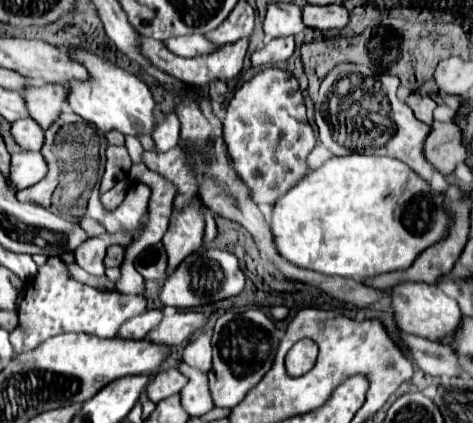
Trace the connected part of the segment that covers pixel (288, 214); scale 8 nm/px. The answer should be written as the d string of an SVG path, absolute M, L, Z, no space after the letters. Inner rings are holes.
M319 137L319 149L313 150L313 153L318 154L318 167L311 169L295 187L291 187L273 207L271 211L271 233L273 233L273 243L279 251L279 255L283 259L287 259L289 263L301 267L301 269L311 269L311 271L317 271L317 273L323 273L323 275L339 275L339 277L353 277L353 279L369 279L369 277L375 277L375 275L381 275L381 273L387 273L387 271L399 271L399 269L407 269L415 257L427 249L427 245L433 245L435 241L439 241L439 237L443 237L443 233L447 231L447 225L449 225L449 217L447 213L443 211L443 199L439 193L433 193L433 189L421 181L421 177L417 177L403 161L399 159L393 159L393 157L373 157L373 155L333 155L323 143L321 143L321 137Z

